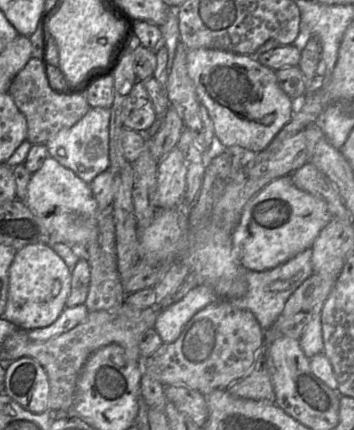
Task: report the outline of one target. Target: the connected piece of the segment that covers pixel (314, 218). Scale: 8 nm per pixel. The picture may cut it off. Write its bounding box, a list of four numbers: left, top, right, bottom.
[233,176,331,271]

